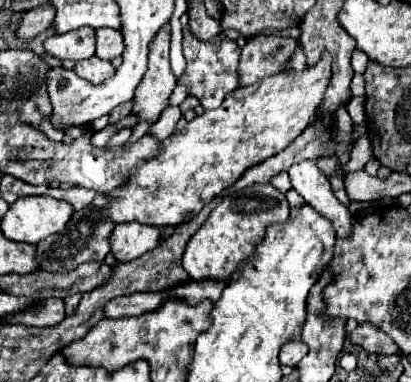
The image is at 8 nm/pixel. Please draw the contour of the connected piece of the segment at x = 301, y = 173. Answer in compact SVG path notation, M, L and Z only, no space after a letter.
M302 160L302 164L294 164L294 168L290 168L288 174L294 190L332 222L336 236L352 234L350 214L346 206L342 206L336 200L328 178L318 170L314 160Z

